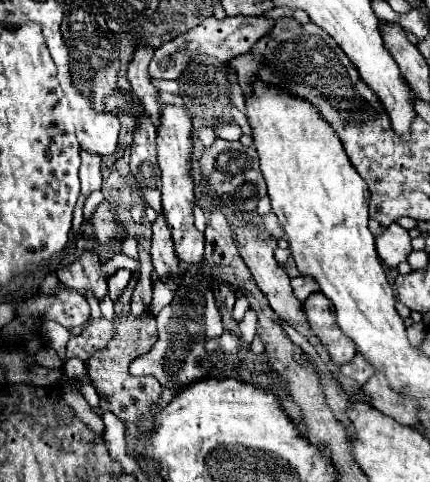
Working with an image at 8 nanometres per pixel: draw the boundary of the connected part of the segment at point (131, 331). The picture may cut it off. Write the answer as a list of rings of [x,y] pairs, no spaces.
[[[146,311],[140,319],[128,315],[126,319],[118,319],[114,321],[118,335],[114,337],[114,341],[110,341],[110,345],[106,349],[100,349],[98,353],[94,353],[88,361],[88,375],[92,379],[92,385],[96,387],[96,391],[108,401],[110,411],[122,419],[122,421],[136,421],[140,413],[144,413],[154,401],[160,399],[162,387],[156,381],[156,391],[154,391],[154,377],[134,377],[128,373],[128,365],[148,353],[156,341],[156,319],[154,315],[150,315],[150,311]]]

